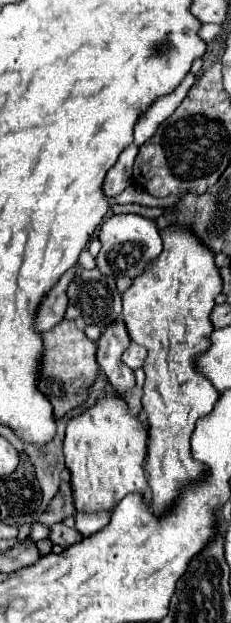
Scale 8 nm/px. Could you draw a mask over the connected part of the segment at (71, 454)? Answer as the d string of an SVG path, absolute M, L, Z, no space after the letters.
M104 395L94 407L68 419L64 437L64 457L70 469L70 485L80 511L112 511L128 493L144 493L144 457L148 445L148 425L144 417L130 413L120 395Z

